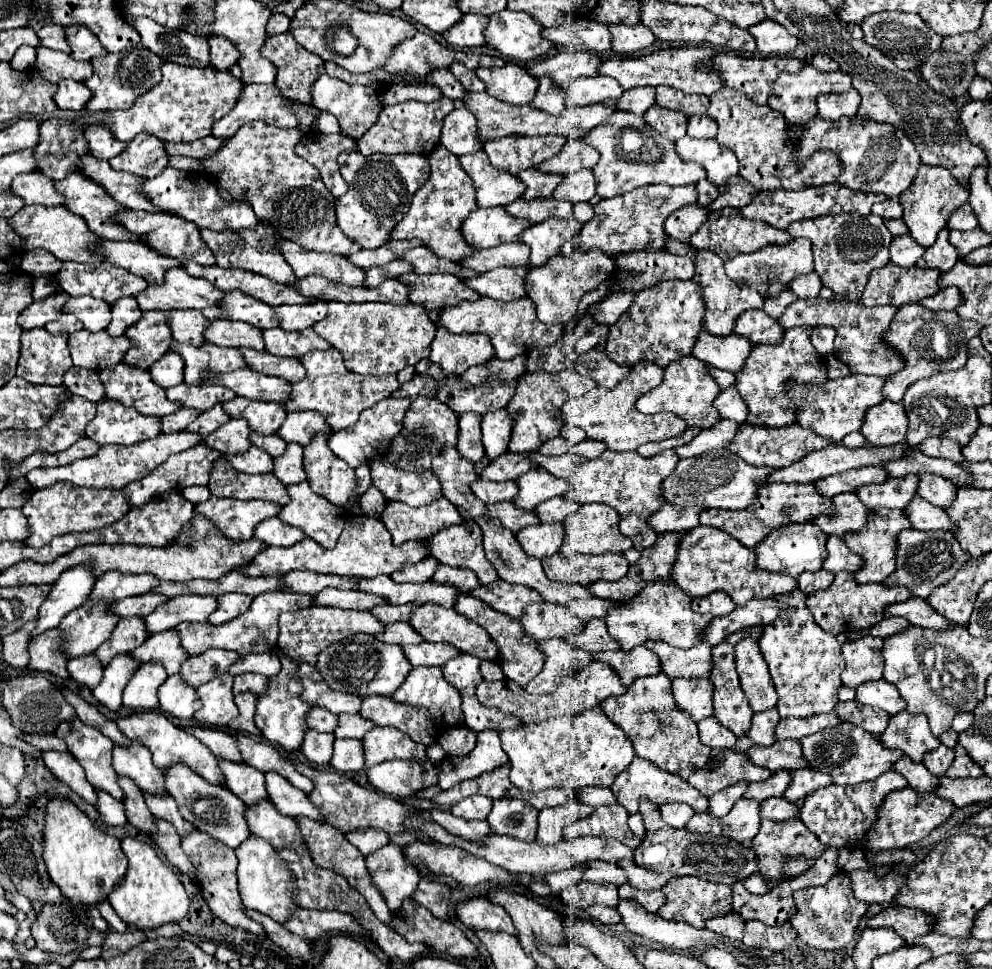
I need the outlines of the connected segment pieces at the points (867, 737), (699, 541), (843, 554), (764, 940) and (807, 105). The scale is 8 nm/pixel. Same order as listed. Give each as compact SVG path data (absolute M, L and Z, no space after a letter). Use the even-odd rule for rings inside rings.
M839 724L833 728L833 734L829 730L817 732L813 736L805 736L801 740L803 754L809 760L811 770L825 772L833 776L833 784L859 784L867 780L875 780L883 772L889 772L895 760L899 760L903 754L897 750L885 748L877 736L871 736L869 732L863 732L863 728L855 724Z
M697 526L683 536L679 544L679 556L673 568L673 580L691 598L701 598L721 590L727 592L737 606L743 606L747 600L753 598L771 598L779 594L789 594L799 588L797 580L793 576L787 576L785 572L763 572L763 568L755 566L753 550L745 548L727 532L711 526Z
M829 536L829 540L827 540L827 552L829 552L829 556L825 558L823 568L829 570L829 572L841 572L841 570L845 570L845 572L857 572L863 566L861 556L853 554L847 548L845 540L839 538L839 536Z
M747 922L745 924L745 936L743 936L743 944L747 944L747 948L763 948L763 950L771 950L771 952L783 952L787 950L793 942L795 942L795 930L791 928L791 924L781 924L781 926L765 926L759 922Z
M807 64L799 74L789 74L783 72L783 76L779 76L779 80L773 84L771 96L769 96L769 106L773 110L779 110L787 122L791 126L801 126L807 124L809 120L813 120L817 116L817 96L819 94L827 94L827 92L847 92L851 88L851 76L847 72L835 70L835 72L819 72L815 70L811 64Z

